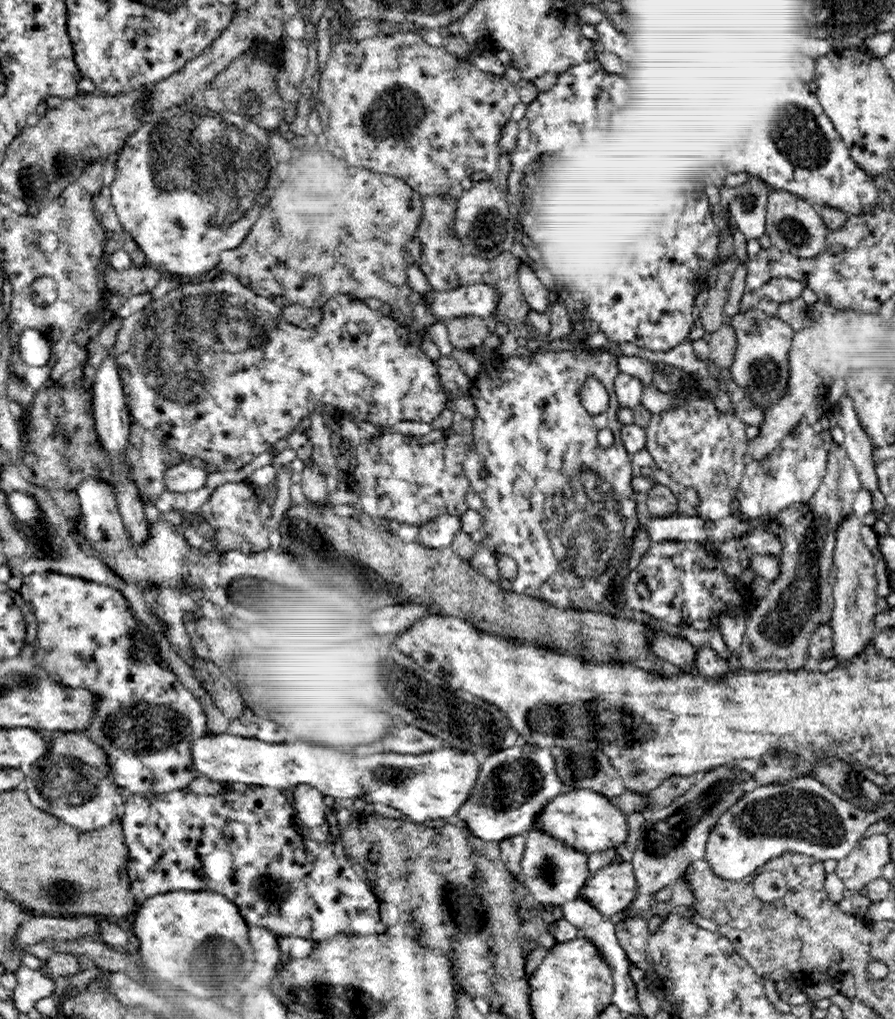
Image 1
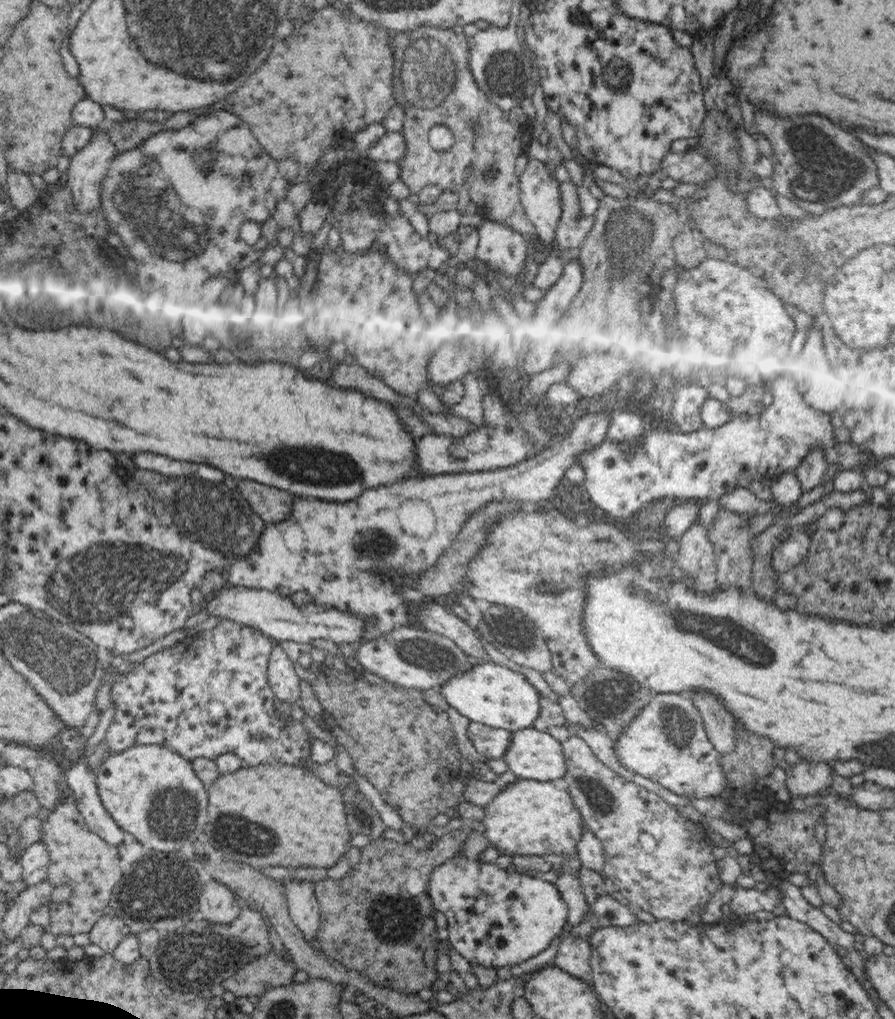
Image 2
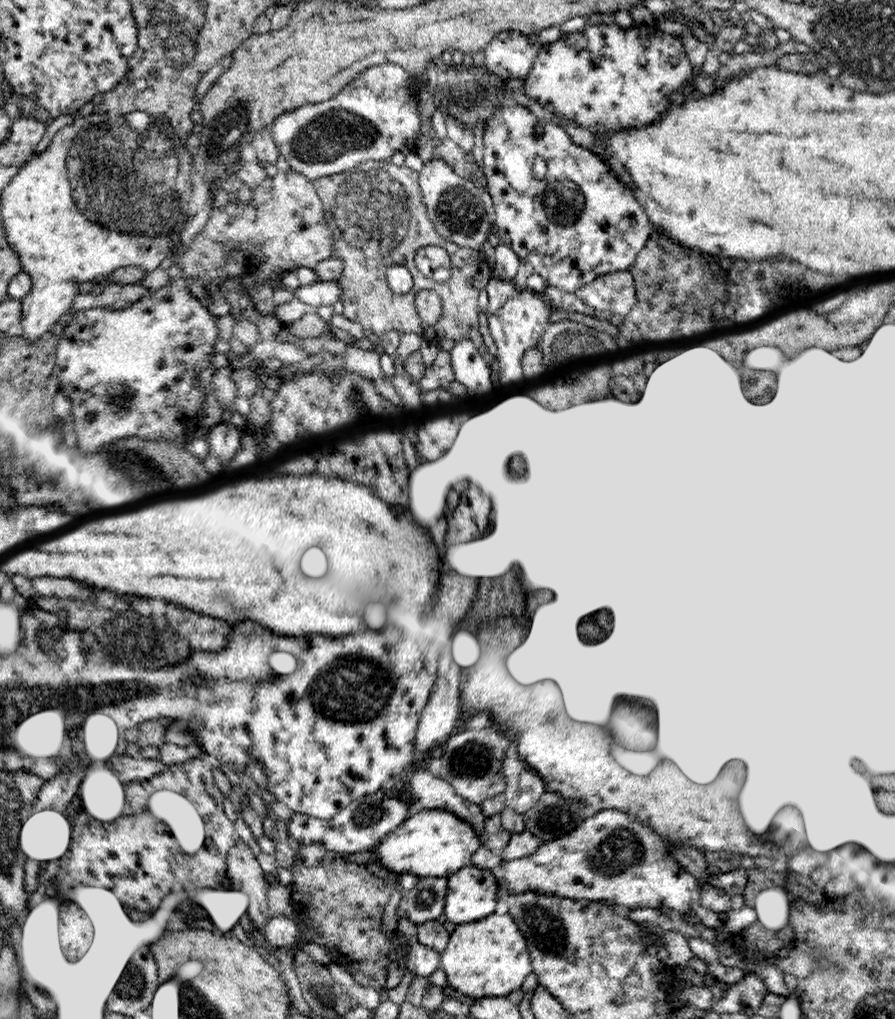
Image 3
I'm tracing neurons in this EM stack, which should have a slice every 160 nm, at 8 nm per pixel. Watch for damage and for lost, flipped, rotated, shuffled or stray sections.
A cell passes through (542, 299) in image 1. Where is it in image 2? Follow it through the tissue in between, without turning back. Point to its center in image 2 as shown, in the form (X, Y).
(539, 189)

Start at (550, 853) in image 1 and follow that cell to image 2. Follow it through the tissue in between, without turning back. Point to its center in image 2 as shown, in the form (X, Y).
(491, 742)

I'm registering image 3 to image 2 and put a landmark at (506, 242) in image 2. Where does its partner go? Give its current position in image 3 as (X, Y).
(474, 378)

